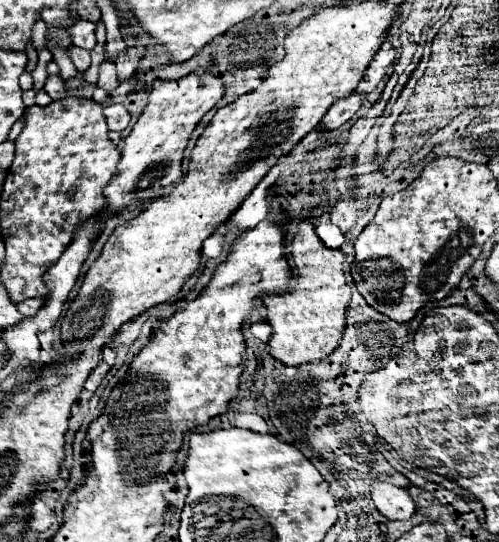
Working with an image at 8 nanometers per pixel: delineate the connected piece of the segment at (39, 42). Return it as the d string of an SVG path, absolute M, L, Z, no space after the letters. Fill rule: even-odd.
M38 22L38 24L34 24L34 28L32 28L34 32L32 32L32 46L34 46L34 50L38 52L38 50L42 50L42 48L46 48L46 22Z

